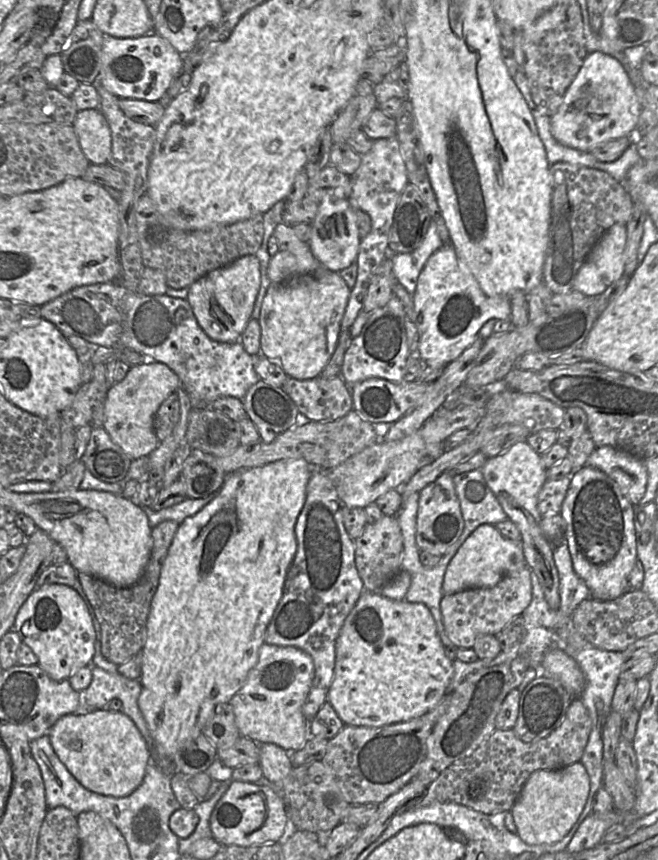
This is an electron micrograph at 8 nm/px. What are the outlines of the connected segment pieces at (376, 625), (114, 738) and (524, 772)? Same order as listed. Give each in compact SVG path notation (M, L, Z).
M364 589L336 641L334 677L327 701L344 725L379 728L409 721L432 710L447 693L453 674L453 661L445 654L434 618L424 604L394 601Z
M106 708L59 718L47 735L61 762L87 789L107 796L125 797L143 782L152 751L133 720Z
M575 697L562 723L545 738L524 742L515 735L513 729L495 729L475 751L448 766L419 797L409 801L406 811L437 802L455 802L485 814L508 812L531 773L563 768L581 760L591 728L592 721L587 708L580 697Z

